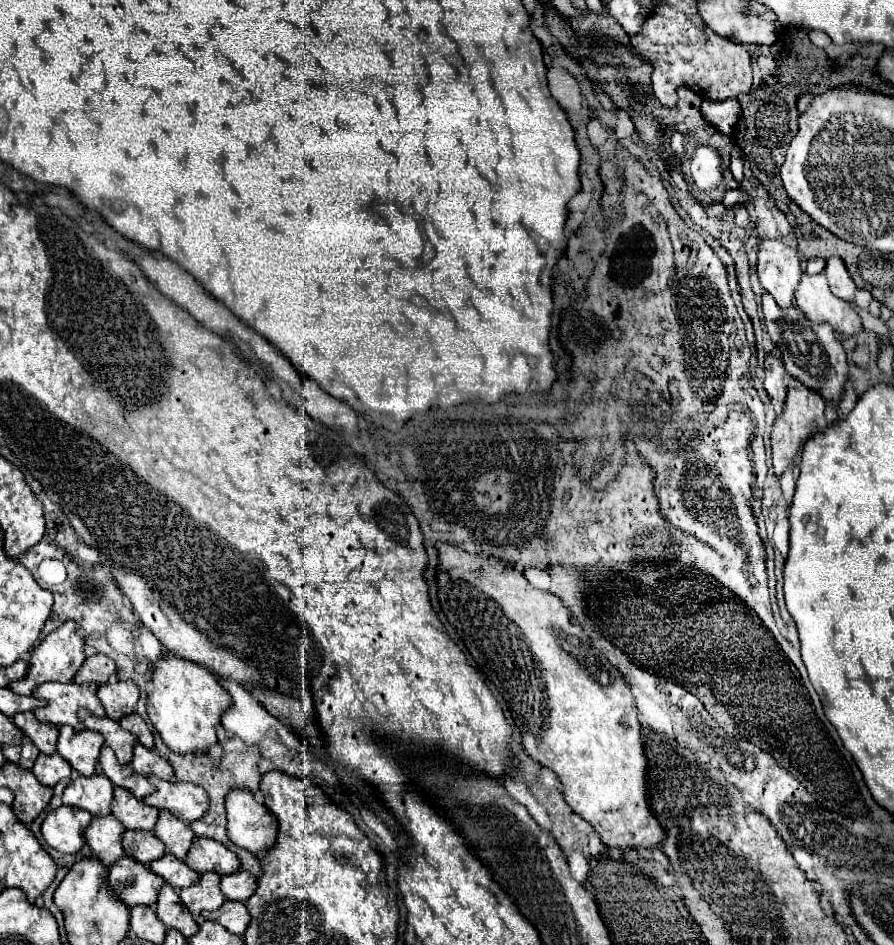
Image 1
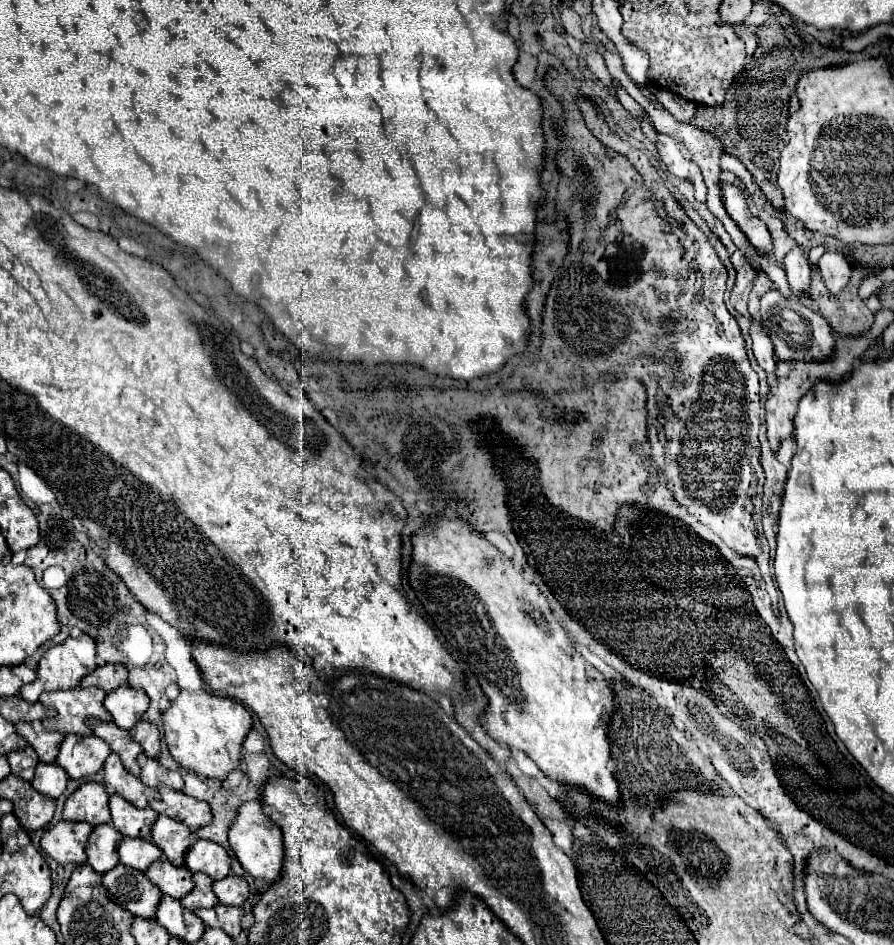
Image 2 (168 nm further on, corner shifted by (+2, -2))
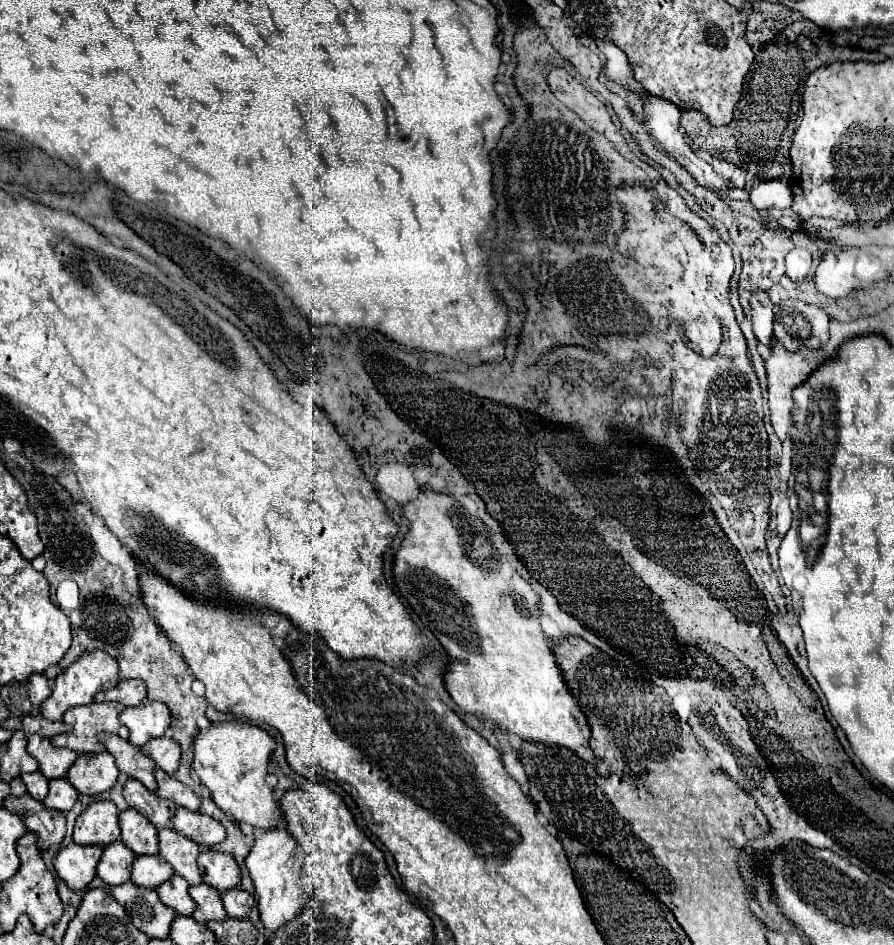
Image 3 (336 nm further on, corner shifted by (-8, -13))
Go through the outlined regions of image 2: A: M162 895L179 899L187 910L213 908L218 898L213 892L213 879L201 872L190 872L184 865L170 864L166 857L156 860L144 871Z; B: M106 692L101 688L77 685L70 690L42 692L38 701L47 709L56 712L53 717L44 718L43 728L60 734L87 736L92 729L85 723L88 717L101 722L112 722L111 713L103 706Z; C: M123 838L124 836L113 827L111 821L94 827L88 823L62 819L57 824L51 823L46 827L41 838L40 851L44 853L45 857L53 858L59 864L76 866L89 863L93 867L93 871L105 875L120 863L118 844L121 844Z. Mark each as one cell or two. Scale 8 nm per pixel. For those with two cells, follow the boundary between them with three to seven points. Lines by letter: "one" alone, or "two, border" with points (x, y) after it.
A: two, border (194, 873), (192, 875), (192, 888), (180, 899)
B: one
C: two, border (94, 827), (88, 835), (84, 848), (86, 862)

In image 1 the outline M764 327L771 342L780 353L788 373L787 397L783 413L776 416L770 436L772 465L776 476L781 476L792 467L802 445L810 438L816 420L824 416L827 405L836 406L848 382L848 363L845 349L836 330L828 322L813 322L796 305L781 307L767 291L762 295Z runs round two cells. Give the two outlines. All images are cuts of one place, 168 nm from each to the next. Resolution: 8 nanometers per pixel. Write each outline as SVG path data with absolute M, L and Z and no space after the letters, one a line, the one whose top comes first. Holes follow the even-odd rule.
M767 291L762 295L764 327L780 353L788 377L799 379L804 386L821 393L828 405L836 406L848 382L845 349L836 330L828 322L813 322L796 305L781 307Z
M790 377L786 383L787 397L784 398L783 413L776 416L770 436L772 449L772 465L776 476L781 476L792 467L797 454L802 451L802 445L810 438L812 427L816 420L824 416L825 407L828 405L826 399L820 392L811 390L811 387L804 386L799 379Z

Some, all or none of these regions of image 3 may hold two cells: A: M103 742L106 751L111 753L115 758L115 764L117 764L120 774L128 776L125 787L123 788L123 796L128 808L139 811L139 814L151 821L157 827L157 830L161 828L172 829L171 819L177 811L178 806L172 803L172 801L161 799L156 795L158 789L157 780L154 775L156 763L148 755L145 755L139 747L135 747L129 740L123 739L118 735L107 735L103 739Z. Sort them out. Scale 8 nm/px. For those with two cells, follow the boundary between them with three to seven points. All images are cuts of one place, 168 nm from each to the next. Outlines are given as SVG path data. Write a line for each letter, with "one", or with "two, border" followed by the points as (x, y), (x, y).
A: two, border (128, 778), (136, 778), (155, 792)

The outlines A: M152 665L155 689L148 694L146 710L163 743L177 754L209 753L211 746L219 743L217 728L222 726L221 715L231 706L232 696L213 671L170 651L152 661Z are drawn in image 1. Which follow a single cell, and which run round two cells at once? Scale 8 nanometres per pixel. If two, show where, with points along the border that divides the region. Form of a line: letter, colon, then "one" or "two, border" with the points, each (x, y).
A: one

